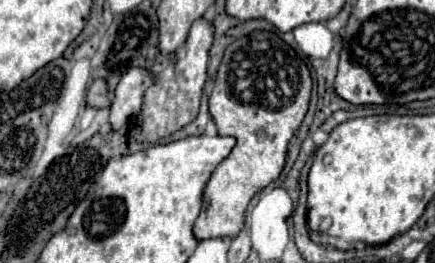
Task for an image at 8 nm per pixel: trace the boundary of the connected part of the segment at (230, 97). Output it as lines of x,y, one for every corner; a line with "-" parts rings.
254,30
252,34
238,38
228,46
224,52
224,58
220,62
216,84
210,94
210,114
216,122
218,134
222,136
234,136
238,142
232,148
230,156
224,158
216,170
212,172
206,188
204,188
204,200
202,200
202,212
198,216
193,232
198,240
204,238
224,238
224,236
236,236
244,224
246,208
252,196
268,186
272,180
276,180
284,168
286,148
298,126
302,124
308,102
312,94
312,78
308,72
308,66
304,60
274,32
268,30

